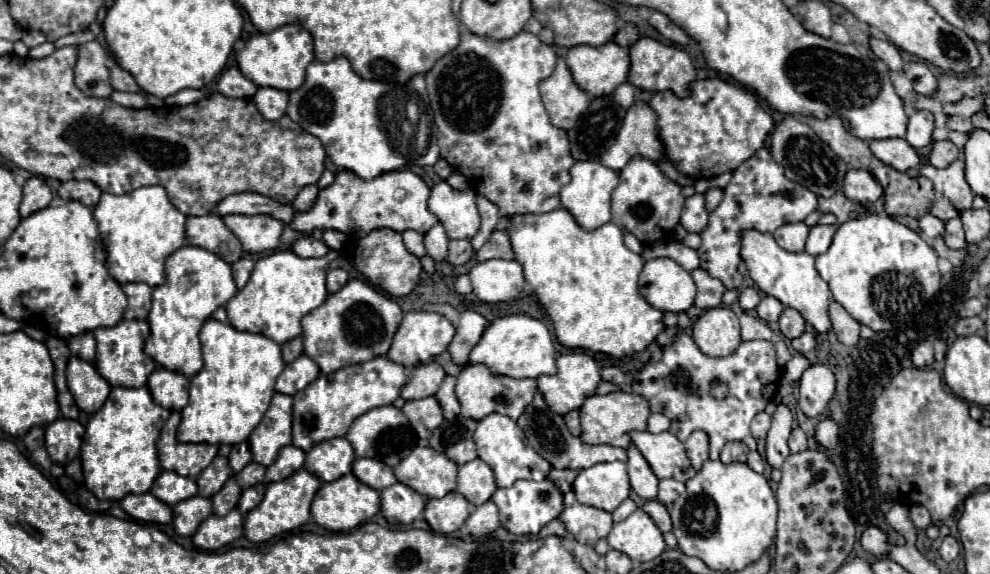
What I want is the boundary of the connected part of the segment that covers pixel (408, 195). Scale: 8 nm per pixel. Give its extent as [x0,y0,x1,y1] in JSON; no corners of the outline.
[290,169,438,239]

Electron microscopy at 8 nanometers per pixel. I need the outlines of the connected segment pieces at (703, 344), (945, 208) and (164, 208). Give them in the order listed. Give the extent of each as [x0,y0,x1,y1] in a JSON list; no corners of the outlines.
[[694,307,740,357],[918,159,974,221],[94,187,186,285]]

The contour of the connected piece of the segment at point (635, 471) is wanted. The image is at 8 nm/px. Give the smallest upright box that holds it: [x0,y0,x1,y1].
[628,445,658,499]

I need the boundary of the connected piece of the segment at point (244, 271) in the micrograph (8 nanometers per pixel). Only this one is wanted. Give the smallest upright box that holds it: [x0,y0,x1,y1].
[232,259,254,289]

